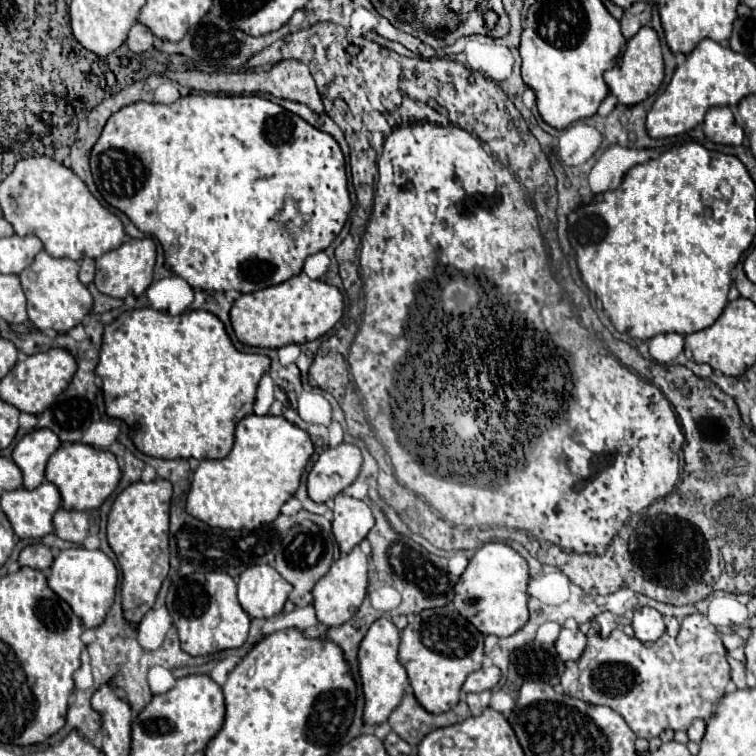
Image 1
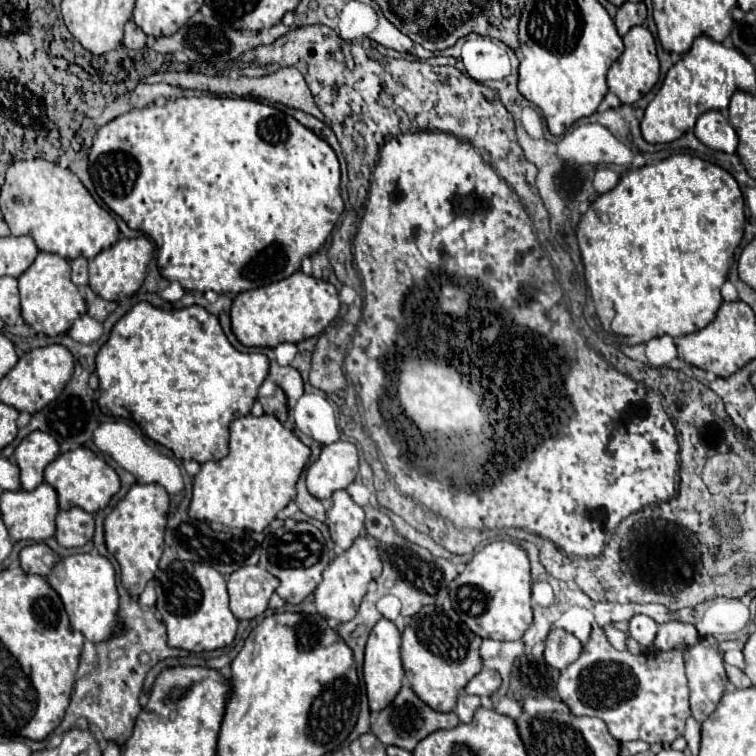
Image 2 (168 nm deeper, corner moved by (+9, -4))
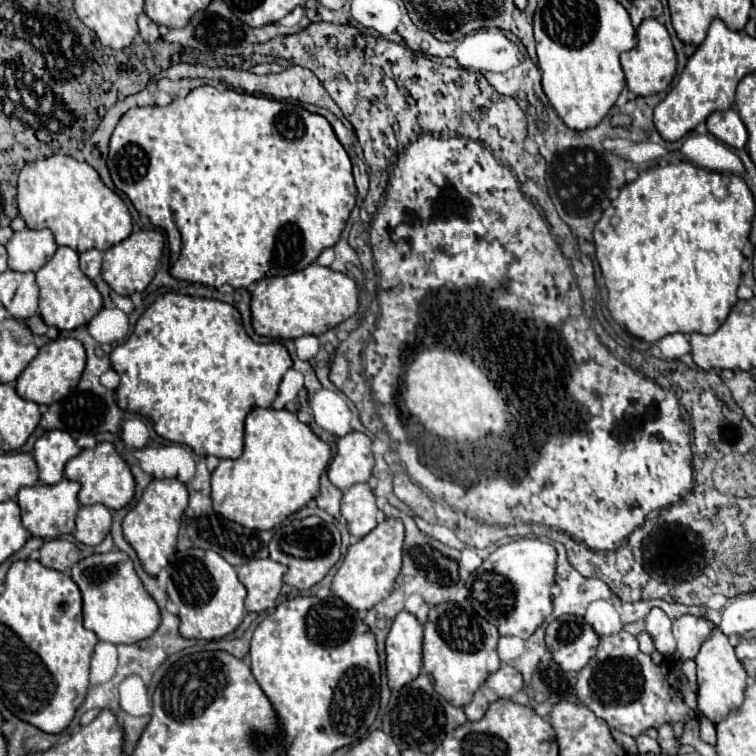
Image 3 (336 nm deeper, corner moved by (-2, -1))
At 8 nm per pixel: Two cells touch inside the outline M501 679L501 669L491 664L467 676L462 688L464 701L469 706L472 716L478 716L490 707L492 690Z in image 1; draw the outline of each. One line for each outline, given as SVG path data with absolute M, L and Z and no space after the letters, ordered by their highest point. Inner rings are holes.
M491 664L491 667L483 667L467 676L462 688L462 694L481 693L485 690L493 690L501 679L501 669Z
M485 690L481 693L464 694L464 701L469 706L472 716L478 716L487 707L490 707L490 697L492 697L492 690Z

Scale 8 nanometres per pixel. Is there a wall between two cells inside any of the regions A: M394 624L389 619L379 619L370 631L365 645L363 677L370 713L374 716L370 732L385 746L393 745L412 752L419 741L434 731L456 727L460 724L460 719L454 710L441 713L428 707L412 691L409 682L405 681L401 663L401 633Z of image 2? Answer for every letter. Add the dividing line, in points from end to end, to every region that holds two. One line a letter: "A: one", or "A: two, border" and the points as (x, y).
A: two, border (404, 680), (393, 699), (373, 715)

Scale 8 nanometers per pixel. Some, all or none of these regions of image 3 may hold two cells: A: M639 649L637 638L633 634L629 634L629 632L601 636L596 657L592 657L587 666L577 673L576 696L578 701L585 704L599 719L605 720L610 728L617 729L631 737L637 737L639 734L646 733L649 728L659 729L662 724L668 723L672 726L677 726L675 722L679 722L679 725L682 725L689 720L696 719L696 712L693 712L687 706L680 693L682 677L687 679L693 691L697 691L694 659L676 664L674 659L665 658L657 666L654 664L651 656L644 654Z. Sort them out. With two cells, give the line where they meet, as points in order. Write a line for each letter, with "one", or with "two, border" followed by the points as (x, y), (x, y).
A: one

